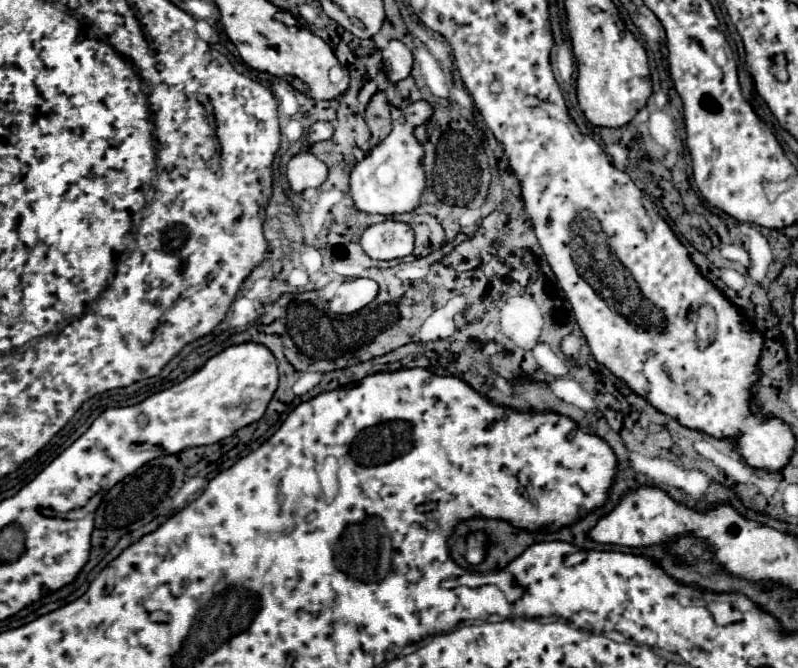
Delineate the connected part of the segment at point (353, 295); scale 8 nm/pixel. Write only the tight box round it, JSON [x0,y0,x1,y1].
[329,279,379,313]

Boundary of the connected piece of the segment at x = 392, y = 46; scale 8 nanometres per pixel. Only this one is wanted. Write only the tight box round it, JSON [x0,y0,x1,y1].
[383,41,413,83]

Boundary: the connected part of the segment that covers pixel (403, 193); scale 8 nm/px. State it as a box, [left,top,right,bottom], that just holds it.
[351,101,431,215]

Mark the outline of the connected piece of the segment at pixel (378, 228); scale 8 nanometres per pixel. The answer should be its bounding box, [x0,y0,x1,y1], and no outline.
[361,221,415,259]

